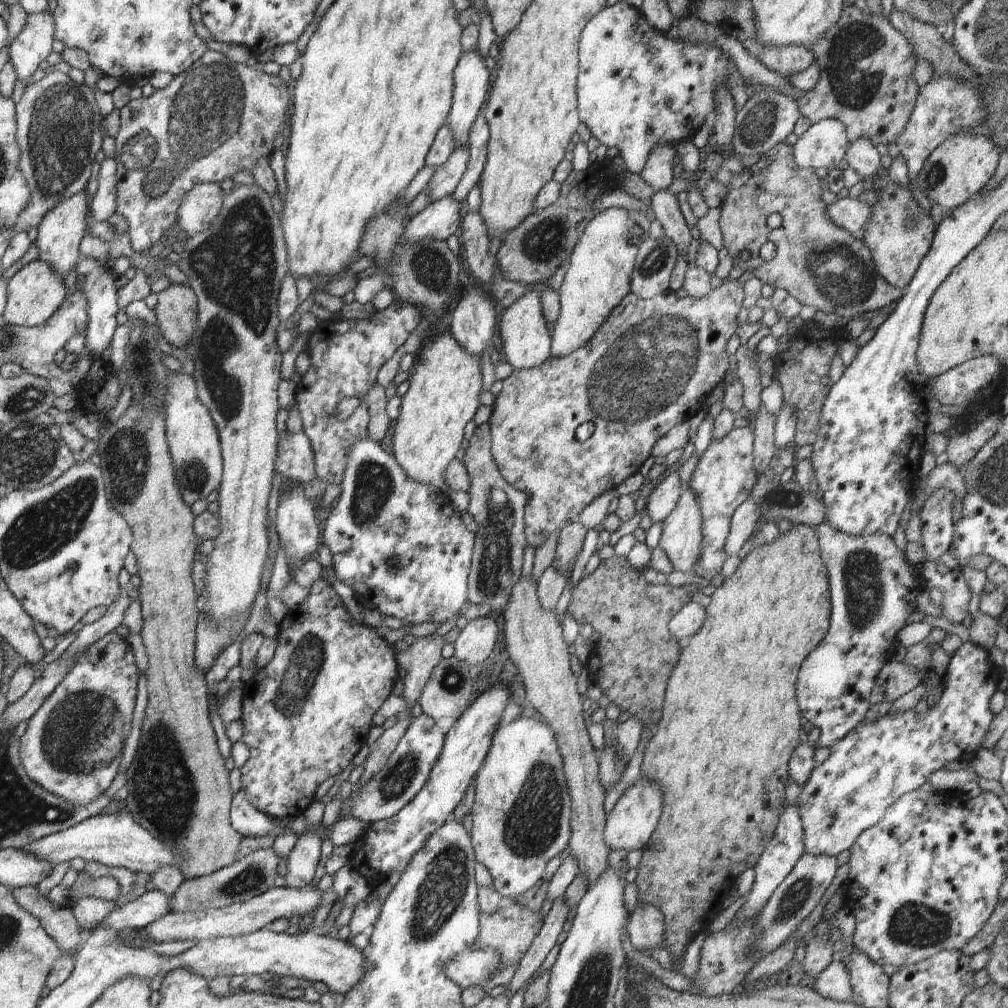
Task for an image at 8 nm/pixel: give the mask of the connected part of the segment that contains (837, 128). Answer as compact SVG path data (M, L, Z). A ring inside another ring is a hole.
M835 119L812 124L793 146L796 165L802 169L834 169L846 158L849 140L846 128Z

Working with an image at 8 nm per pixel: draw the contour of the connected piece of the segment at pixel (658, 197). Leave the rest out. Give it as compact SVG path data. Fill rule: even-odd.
M658 190L652 194L652 210L656 215L656 220L664 228L666 237L674 242L678 248L679 254L688 254L688 247L693 240L691 228L684 220L684 216L679 208L677 196L671 194L668 190Z

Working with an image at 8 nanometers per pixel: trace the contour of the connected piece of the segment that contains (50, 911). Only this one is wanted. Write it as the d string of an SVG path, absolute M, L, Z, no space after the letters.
M36 886L12 888L14 902L34 916L44 931L66 954L78 953L81 929L71 908L59 906L39 894Z

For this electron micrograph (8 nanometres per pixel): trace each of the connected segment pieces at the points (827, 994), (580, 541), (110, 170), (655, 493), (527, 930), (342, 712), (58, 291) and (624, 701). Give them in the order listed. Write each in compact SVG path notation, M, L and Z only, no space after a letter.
M838 959L818 974L814 986L810 988L826 999L838 1002L850 1001L853 994L848 968Z
M575 521L560 530L555 547L555 558L551 568L560 572L569 582L574 570L574 562L583 549L587 529Z
M105 158L100 166L98 174L99 188L96 194L92 196L93 202L90 202L89 216L91 223L98 225L105 222L114 213L116 213L116 172L118 166L114 158Z
M679 472L668 474L665 480L662 480L658 486L644 499L648 506L641 506L643 514L650 516L652 523L662 524L666 516L674 510L681 493L685 486L681 484Z
M516 901L498 908L492 914L484 914L480 911L480 932L472 944L472 949L494 948L494 950L498 950L500 952L500 970L496 972L498 975L507 966L520 963L530 948L530 944L536 938L536 934L540 932L542 924L543 921L538 911L520 906Z
M316 580L310 585L310 594L302 604L298 604L286 615L278 628L278 638L276 652L270 664L265 668L256 671L254 678L245 683L242 698L242 725L243 736L240 742L246 744L250 750L250 758L246 764L240 768L242 773L242 790L246 792L250 804L262 812L265 816L283 821L300 817L308 810L308 806L315 801L315 794L318 786L322 782L341 774L366 744L373 725L373 716L378 712L384 701L391 695L395 683L399 679L399 668L396 661L396 649L383 638L376 629L366 627L362 623L354 622L349 615L338 594L333 590L332 582L327 580Z
M33 261L32 263L19 269L16 274L10 278L7 286L7 304L2 314L7 324L18 327L38 327L44 324L58 308L62 306L66 298L65 285L63 280L58 278L58 274L52 272L52 266L42 261Z
M614 555L612 558L602 561L600 566L598 566L591 575L585 575L579 583L572 587L572 596L570 597L567 613L576 620L576 623L582 625L590 624L592 628L594 628L594 631L600 634L600 642L596 644L596 648L593 648L594 654L589 656L589 659L585 663L588 666L588 671L586 673L591 678L592 683L598 684L602 693L608 697L608 700L610 700L610 703L619 706L621 712L628 712L630 715L637 715L638 718L641 719L644 727L656 728L663 710L667 683L678 664L683 645L683 643L679 642L674 636L672 636L672 634L670 634L669 623L673 620L674 616L686 606L686 604L695 600L701 594L702 590L692 584L686 584L680 587L670 586L668 583L664 585L648 584L642 574L643 571L638 571L636 568L633 568L626 557L618 557L617 555Z

